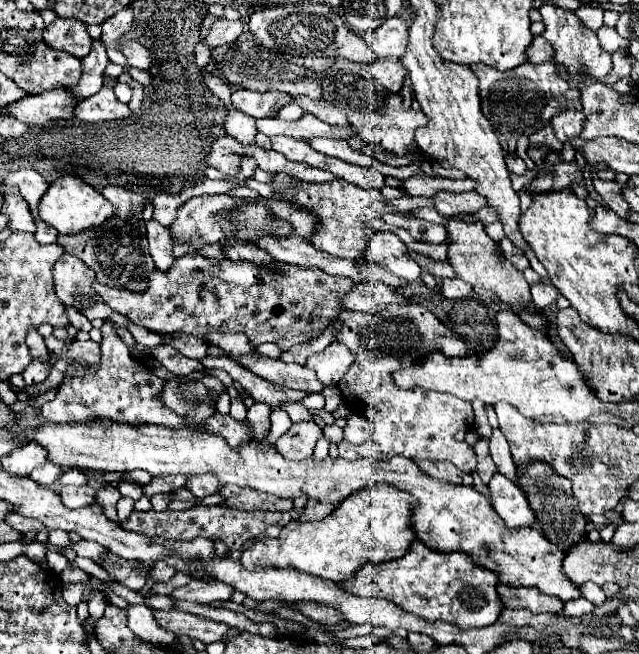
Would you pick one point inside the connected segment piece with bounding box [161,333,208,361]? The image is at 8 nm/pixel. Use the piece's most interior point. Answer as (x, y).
(193, 347)

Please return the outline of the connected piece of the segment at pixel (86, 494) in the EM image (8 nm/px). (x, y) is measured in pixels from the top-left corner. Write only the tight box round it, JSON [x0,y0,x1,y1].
[60,485,96,509]

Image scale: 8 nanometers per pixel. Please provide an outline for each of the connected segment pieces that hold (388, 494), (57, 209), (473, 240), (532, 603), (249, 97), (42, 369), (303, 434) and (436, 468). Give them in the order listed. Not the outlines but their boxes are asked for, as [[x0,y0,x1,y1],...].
[[242,485,416,581],[40,175,114,233],[444,213,532,313],[498,585,564,615],[232,89,292,119],[22,357,56,385],[276,421,322,461],[418,461,472,485]]

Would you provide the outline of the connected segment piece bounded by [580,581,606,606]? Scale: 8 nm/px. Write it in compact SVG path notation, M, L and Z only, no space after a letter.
M591 581L580 587L581 594L589 594L589 601L595 606L600 606L606 601L605 593L598 585L594 585Z

